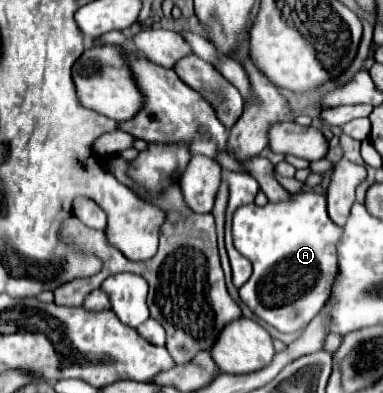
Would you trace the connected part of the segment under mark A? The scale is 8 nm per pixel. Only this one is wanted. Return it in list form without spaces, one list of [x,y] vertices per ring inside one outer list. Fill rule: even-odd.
[[[295,193],[289,203],[239,207],[233,215],[233,243],[253,263],[251,279],[239,289],[241,301],[277,331],[301,331],[329,299],[341,235],[343,229],[331,223],[325,195],[319,193]]]

